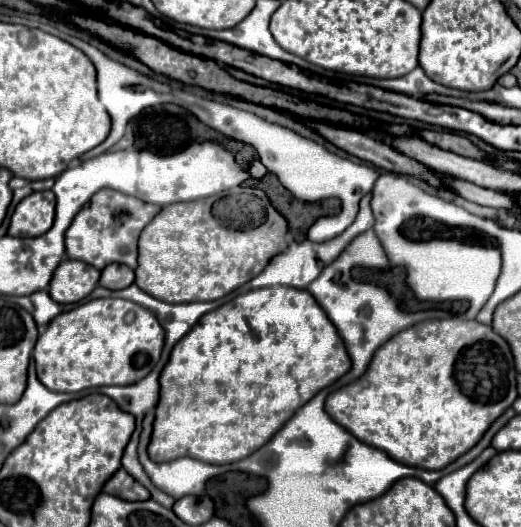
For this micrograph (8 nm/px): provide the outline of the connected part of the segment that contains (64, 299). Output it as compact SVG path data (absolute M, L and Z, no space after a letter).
M64 260L50 280L50 296L58 304L74 304L84 300L98 284L100 270L80 260Z

